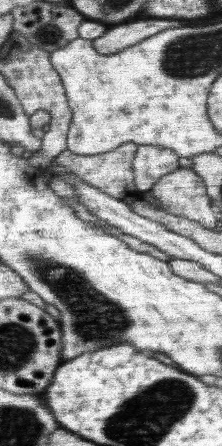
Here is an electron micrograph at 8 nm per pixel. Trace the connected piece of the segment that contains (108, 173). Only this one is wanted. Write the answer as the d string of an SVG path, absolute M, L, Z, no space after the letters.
M133 143L122 144L119 148L114 151L91 155L81 156L66 150L62 152L57 158L54 158L48 167L48 171L54 170L54 165L60 163L64 165L82 180L94 185L94 187L100 189L100 191L125 202L128 206L132 201L143 198L143 193L140 192L134 184L134 172L132 170L132 162L137 152L137 145Z

